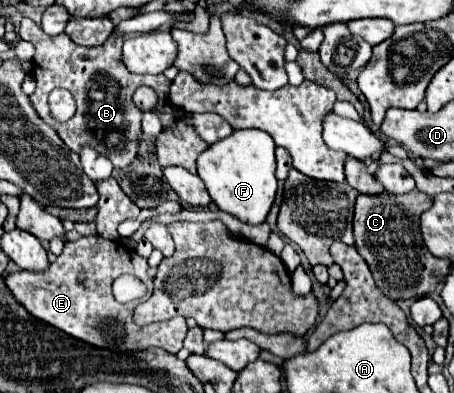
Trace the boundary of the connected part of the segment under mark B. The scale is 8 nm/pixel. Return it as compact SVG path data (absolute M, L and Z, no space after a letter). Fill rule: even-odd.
M23 18L17 34L21 40L29 40L35 46L33 78L37 82L37 88L29 98L33 108L41 114L41 118L55 126L59 138L65 142L69 150L79 152L83 144L91 144L97 152L105 154L115 168L127 168L137 156L139 138L143 134L141 132L143 112L133 104L131 100L133 92L143 84L167 84L169 94L171 82L163 74L159 76L131 74L121 60L121 46L123 46L121 32L113 32L111 38L99 48L85 48L71 42L67 34L49 36L33 20ZM53 88L67 88L77 102L77 112L67 122L55 122L51 118L48 96Z

